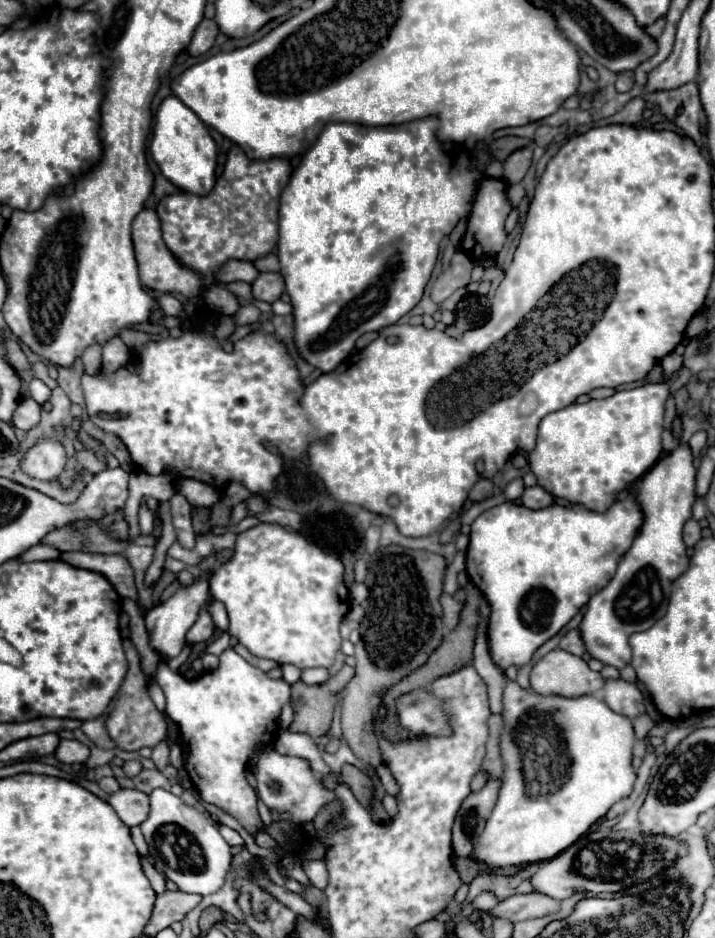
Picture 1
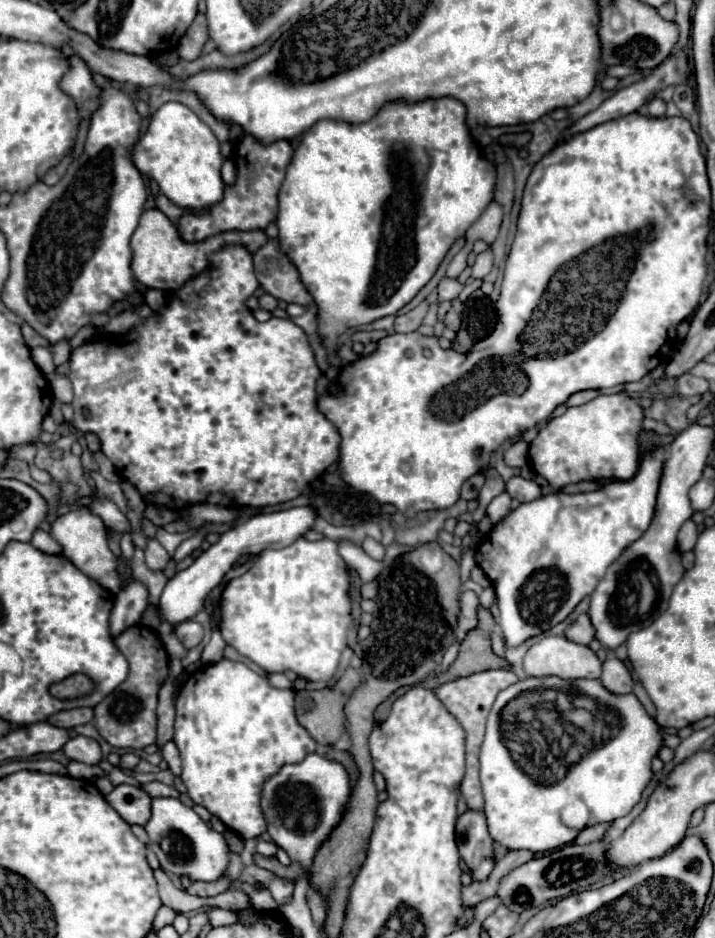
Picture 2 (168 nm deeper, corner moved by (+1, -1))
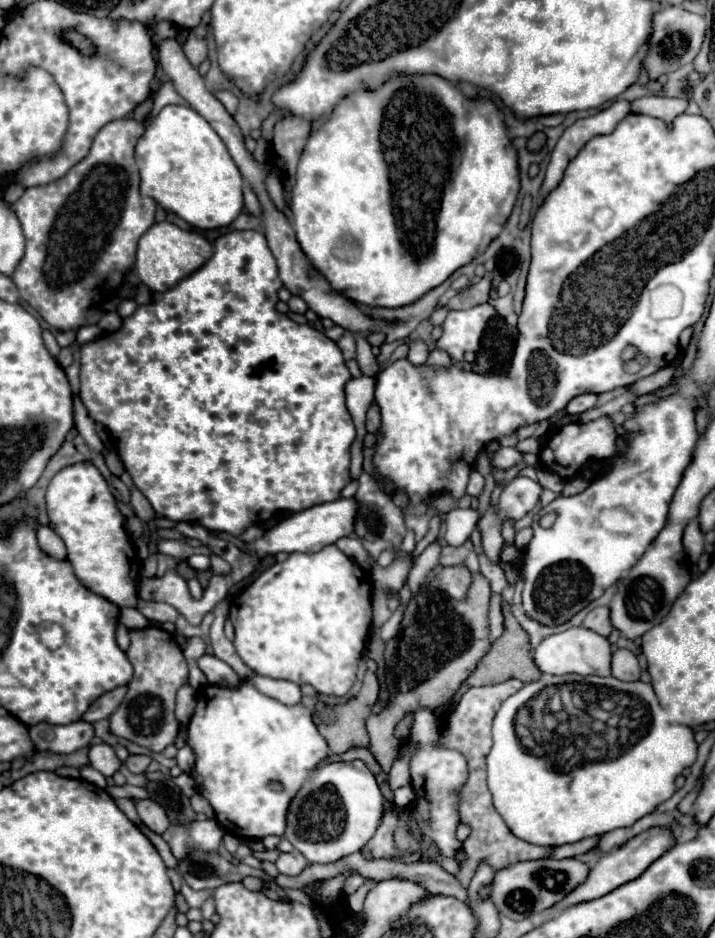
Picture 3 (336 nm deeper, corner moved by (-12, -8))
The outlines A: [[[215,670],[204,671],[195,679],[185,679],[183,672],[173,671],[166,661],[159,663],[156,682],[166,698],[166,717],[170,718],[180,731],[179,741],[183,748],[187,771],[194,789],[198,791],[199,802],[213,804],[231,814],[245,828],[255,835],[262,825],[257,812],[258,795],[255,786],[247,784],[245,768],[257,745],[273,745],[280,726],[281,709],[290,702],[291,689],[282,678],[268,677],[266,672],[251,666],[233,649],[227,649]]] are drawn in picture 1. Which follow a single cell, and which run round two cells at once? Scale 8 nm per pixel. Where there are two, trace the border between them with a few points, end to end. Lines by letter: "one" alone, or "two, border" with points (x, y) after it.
A: one

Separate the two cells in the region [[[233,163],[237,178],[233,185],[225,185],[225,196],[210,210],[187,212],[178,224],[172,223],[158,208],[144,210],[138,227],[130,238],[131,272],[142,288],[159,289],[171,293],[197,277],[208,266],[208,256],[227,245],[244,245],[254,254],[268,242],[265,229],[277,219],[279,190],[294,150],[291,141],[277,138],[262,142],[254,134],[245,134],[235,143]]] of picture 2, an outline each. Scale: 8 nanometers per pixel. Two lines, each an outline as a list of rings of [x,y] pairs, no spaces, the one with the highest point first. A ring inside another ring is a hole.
[[[245,134],[242,139],[235,143],[233,163],[236,164],[237,178],[233,185],[225,185],[225,196],[210,210],[195,213],[187,212],[179,220],[177,227],[185,241],[202,241],[211,235],[229,232],[231,230],[265,230],[270,223],[277,219],[279,210],[279,190],[286,174],[286,166],[290,164],[294,150],[291,141],[285,138],[277,138],[271,142],[262,142],[254,134]]]
[[[153,208],[142,212],[138,227],[130,238],[131,272],[136,283],[144,285],[142,288],[159,289],[165,293],[171,293],[204,271],[208,266],[208,256],[217,249],[239,244],[244,245],[254,254],[267,242],[268,237],[264,230],[231,230],[211,235],[202,241],[188,242],[180,235],[177,224],[172,223],[160,209]]]

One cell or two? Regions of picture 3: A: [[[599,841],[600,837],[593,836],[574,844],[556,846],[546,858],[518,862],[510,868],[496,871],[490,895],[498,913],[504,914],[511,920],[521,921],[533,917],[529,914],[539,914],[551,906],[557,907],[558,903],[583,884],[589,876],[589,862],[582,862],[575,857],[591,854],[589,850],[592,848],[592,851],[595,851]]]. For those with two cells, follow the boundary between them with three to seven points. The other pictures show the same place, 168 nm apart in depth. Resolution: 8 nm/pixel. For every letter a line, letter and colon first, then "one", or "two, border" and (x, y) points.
A: two, border (547, 857), (554, 859), (574, 858)

